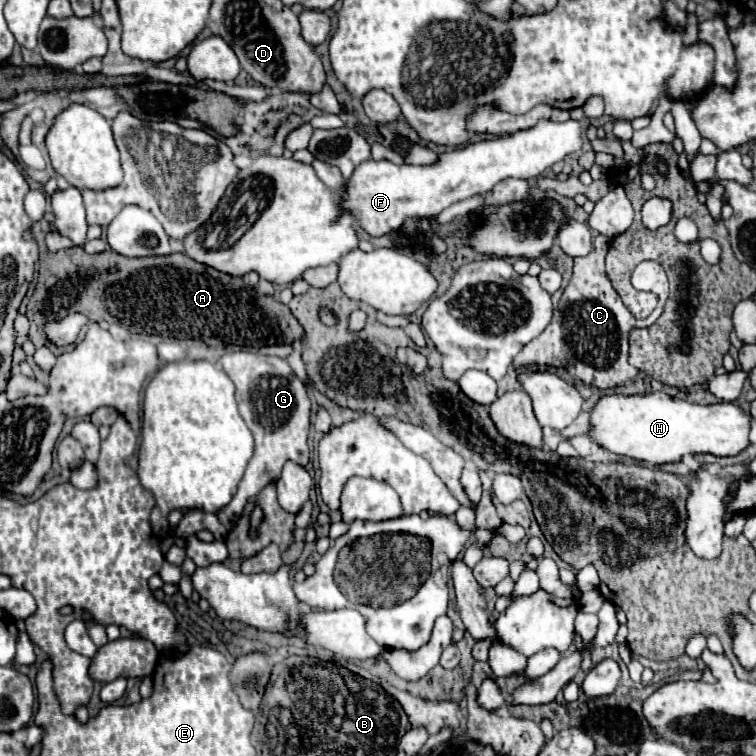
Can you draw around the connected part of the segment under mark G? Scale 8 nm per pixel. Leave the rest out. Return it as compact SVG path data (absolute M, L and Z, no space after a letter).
M228 352L220 358L220 366L236 386L238 408L254 436L254 456L248 462L238 492L232 502L218 512L220 522L232 526L240 518L248 498L256 496L268 482L280 478L280 470L286 460L294 460L300 466L308 464L308 430L312 402L308 398L304 382L292 372L290 364L284 358L250 352Z

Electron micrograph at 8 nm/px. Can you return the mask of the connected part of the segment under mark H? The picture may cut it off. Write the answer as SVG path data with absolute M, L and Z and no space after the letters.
M666 392L650 394L606 394L590 410L588 436L618 456L644 460L652 466L680 462L686 454L736 456L750 446L750 414L728 402L714 406L690 404Z

